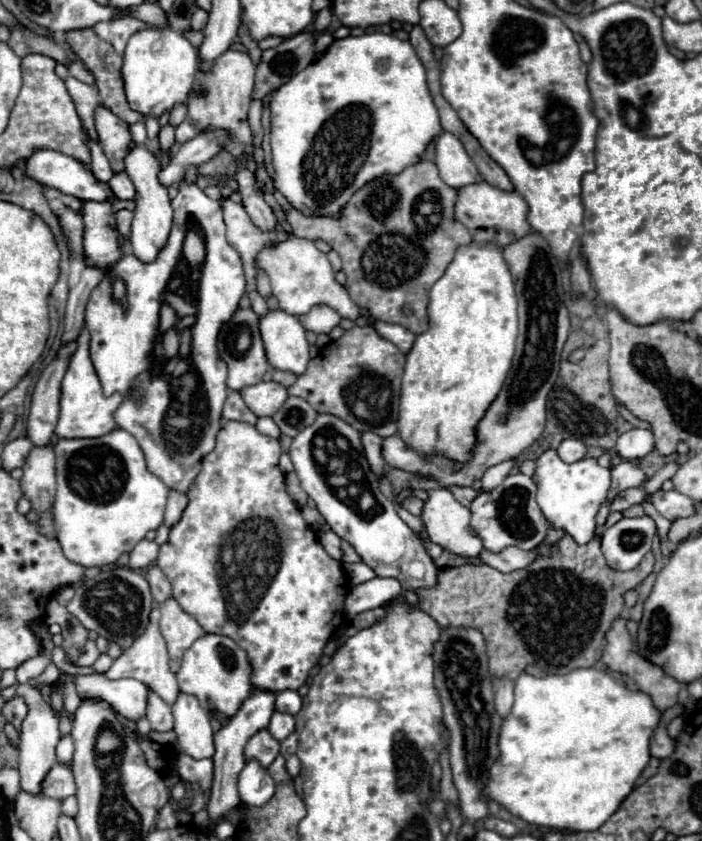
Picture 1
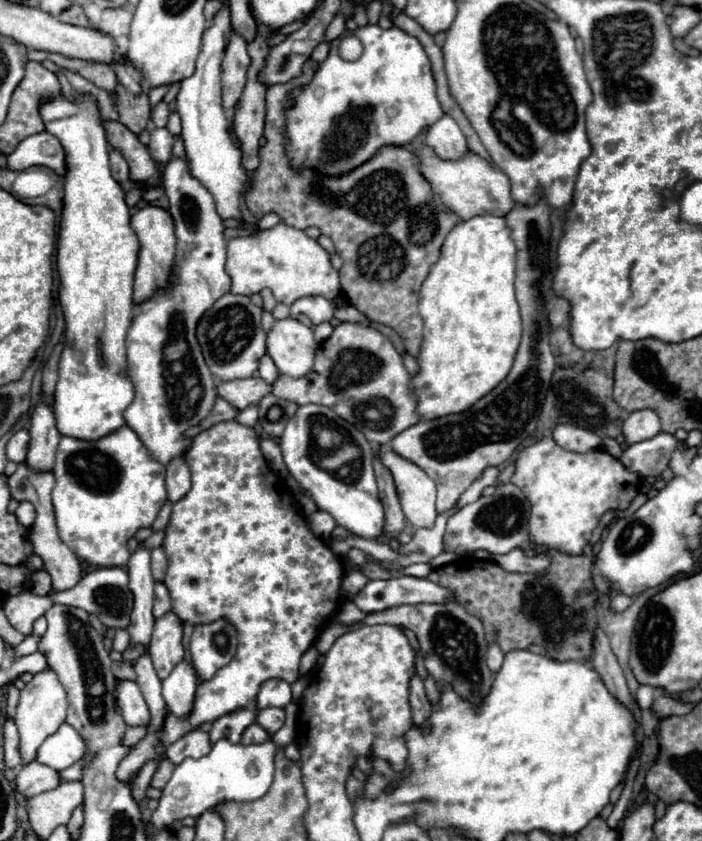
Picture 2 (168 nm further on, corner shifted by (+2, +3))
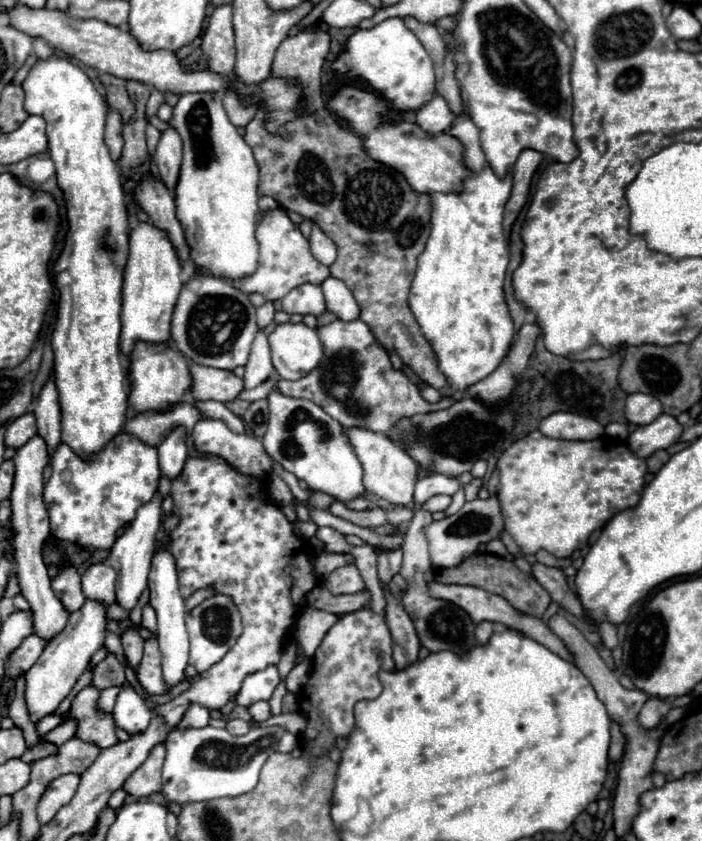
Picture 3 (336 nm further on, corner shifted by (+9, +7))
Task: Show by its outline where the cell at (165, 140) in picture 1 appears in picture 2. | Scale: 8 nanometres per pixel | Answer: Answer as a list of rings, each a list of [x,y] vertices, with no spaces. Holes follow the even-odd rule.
[[[160,100],[160,102],[152,108],[152,124],[154,124],[156,128],[164,128],[166,122],[168,122],[168,114],[170,114],[168,104],[166,104],[164,100]]]

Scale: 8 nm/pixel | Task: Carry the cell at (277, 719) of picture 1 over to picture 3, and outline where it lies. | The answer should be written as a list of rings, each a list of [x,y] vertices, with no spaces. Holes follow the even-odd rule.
[[[255,702],[249,706],[249,714],[253,716],[255,722],[265,722],[271,716],[271,708],[269,702]]]

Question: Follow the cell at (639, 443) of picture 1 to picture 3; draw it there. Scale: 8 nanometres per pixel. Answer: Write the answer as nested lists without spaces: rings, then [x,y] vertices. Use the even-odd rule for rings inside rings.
[[[641,392],[627,396],[625,418],[629,424],[645,426],[645,424],[651,424],[659,414],[661,414],[661,404],[657,404],[653,396],[645,396]]]

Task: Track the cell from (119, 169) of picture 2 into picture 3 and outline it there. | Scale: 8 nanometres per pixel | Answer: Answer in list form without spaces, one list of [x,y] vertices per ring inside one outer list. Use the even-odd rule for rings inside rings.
[[[109,110],[107,114],[107,128],[105,128],[105,144],[111,152],[111,158],[115,162],[119,162],[121,158],[121,148],[123,148],[123,138],[121,138],[121,130],[123,130],[123,122],[119,112]]]

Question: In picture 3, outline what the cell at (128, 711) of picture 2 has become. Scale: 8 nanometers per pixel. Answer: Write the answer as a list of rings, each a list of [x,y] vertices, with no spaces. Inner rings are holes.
[[[123,686],[113,710],[113,720],[129,734],[139,734],[149,726],[151,710],[133,686]]]

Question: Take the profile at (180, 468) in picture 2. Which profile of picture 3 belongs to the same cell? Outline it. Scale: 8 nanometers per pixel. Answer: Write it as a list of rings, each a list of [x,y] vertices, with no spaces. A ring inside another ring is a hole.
[[[177,428],[173,430],[159,446],[157,446],[157,454],[159,454],[159,468],[161,474],[165,478],[177,478],[183,470],[183,464],[187,460],[187,444],[185,444],[185,430]]]

